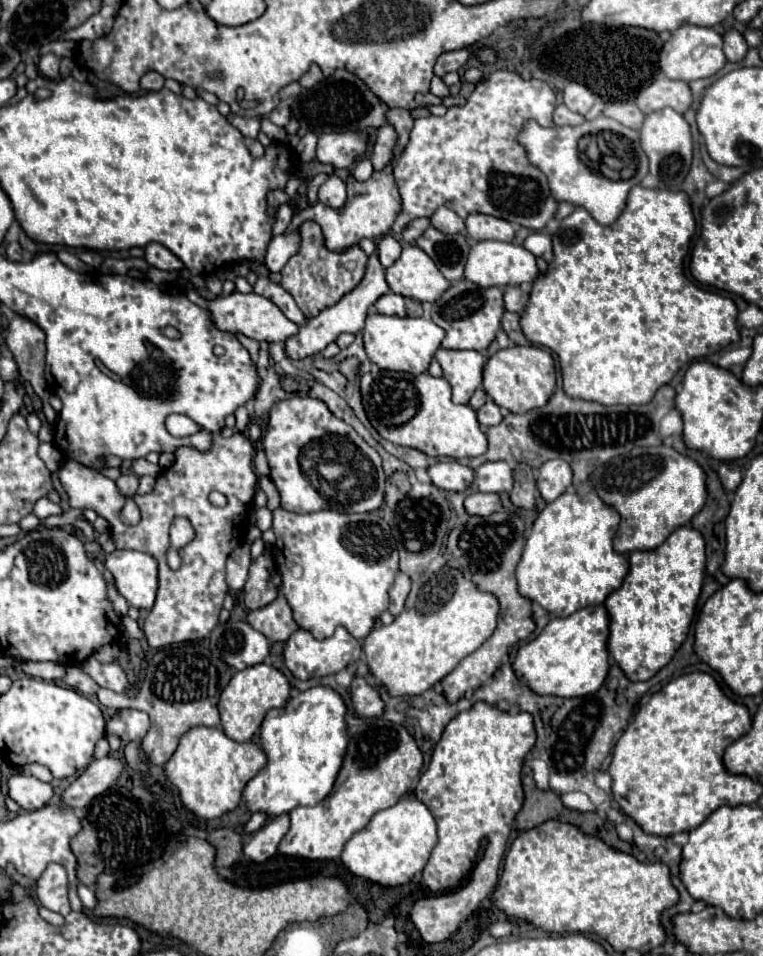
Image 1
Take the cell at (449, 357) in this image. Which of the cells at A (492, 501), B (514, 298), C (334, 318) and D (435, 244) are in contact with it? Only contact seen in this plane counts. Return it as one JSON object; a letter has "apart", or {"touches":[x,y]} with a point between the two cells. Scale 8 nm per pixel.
{"A":"apart","B":"apart","C":"apart","D":"apart"}

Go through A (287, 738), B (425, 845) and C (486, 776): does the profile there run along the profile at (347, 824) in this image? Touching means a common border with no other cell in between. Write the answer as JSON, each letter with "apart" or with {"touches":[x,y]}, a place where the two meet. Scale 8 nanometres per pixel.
{"A":{"touches":[332,785]},"B":{"touches":[370,820]},"C":{"touches":[418,779]}}

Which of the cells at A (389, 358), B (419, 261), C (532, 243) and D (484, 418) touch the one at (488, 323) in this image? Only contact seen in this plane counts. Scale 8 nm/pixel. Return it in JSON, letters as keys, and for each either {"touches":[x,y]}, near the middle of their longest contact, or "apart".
{"A":{"touches":[442,328]},"B":{"touches":[442,293]},"C":"apart","D":"apart"}

